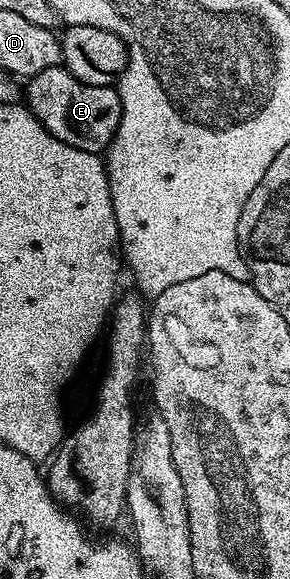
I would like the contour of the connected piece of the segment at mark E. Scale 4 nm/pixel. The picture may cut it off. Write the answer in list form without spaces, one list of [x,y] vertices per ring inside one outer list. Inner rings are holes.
[[[53,65],[48,71],[29,78],[24,85],[24,101],[52,136],[89,153],[109,150],[122,118],[120,95],[114,85],[80,83],[62,65]]]

